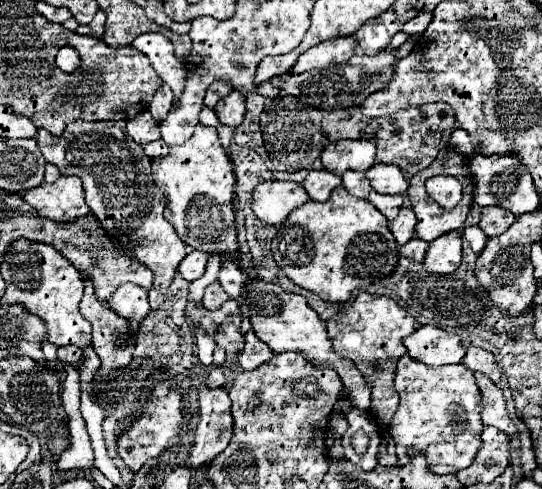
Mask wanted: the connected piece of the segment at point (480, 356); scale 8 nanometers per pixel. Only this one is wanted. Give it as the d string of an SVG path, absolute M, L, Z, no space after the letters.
M468 347L466 357L462 359L462 363L470 369L470 371L482 371L484 375L488 375L494 383L500 383L500 369L494 361L494 355L486 349L480 347Z

